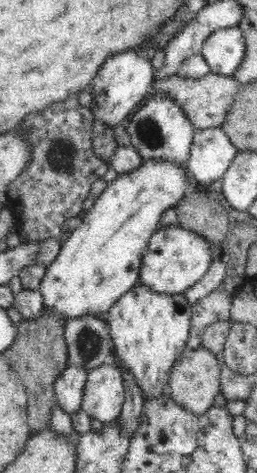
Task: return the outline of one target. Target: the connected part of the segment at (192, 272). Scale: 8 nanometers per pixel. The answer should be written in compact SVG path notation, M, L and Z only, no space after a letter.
M178 225L160 227L150 237L143 252L139 284L160 294L185 294L206 274L211 262L210 242L205 238Z

